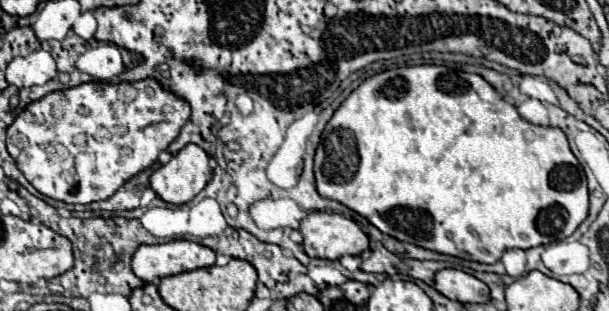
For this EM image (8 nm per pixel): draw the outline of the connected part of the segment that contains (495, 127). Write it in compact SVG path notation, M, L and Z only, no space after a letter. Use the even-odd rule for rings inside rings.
M436 64L386 70L364 80L326 124L316 148L314 172L320 196L358 212L382 234L486 264L494 264L510 248L526 250L568 238L588 216L586 176L568 148L566 134L560 128L526 124L482 76ZM440 136L444 136L444 144L428 148Z

